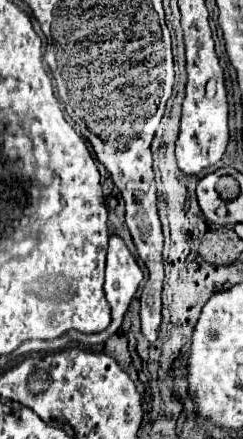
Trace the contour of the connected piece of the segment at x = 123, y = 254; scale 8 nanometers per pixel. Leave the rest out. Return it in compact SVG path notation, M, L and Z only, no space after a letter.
M112 234L112 236L110 236L110 246L108 246L106 282L104 282L104 292L106 292L106 298L108 298L108 302L110 302L110 306L112 306L112 324L110 324L102 334L94 334L94 336L70 332L70 334L64 336L64 338L70 336L70 340L68 340L66 346L70 346L70 344L96 346L96 344L104 344L112 334L116 334L116 330L120 328L120 324L122 324L122 320L124 320L124 314L126 314L126 310L128 310L128 306L130 306L130 300L134 298L134 294L136 294L142 278L144 278L144 274L142 274L142 270L140 270L140 266L138 266L138 262L136 262L136 258L134 258L134 256L130 254L130 250L126 248L124 240L122 240L118 234Z

